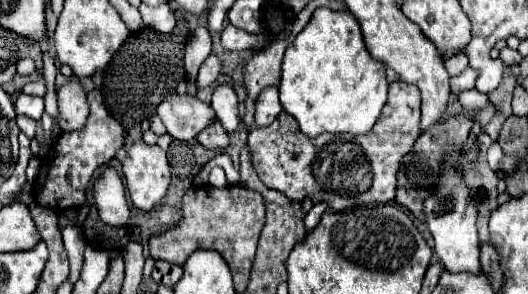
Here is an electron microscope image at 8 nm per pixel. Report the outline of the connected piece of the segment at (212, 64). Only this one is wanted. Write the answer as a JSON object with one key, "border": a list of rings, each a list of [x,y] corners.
{"border":[[[210,54],[206,60],[204,60],[204,64],[200,66],[200,70],[198,70],[198,76],[196,76],[196,88],[198,90],[202,90],[202,88],[208,88],[208,86],[212,86],[214,82],[216,82],[216,78],[218,78],[218,74],[222,72],[222,62],[220,62],[220,58],[216,56],[216,54]]]}

